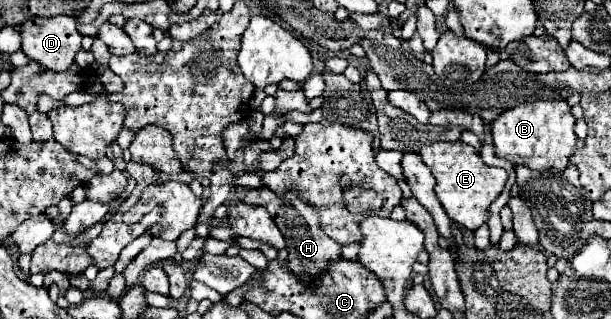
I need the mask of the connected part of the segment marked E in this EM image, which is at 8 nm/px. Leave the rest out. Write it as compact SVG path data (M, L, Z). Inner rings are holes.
M462 141L424 145L420 149L420 157L436 177L436 197L454 223L460 223L470 231L476 231L480 225L488 223L490 205L496 201L508 181L508 173L504 169L488 167L482 157Z

